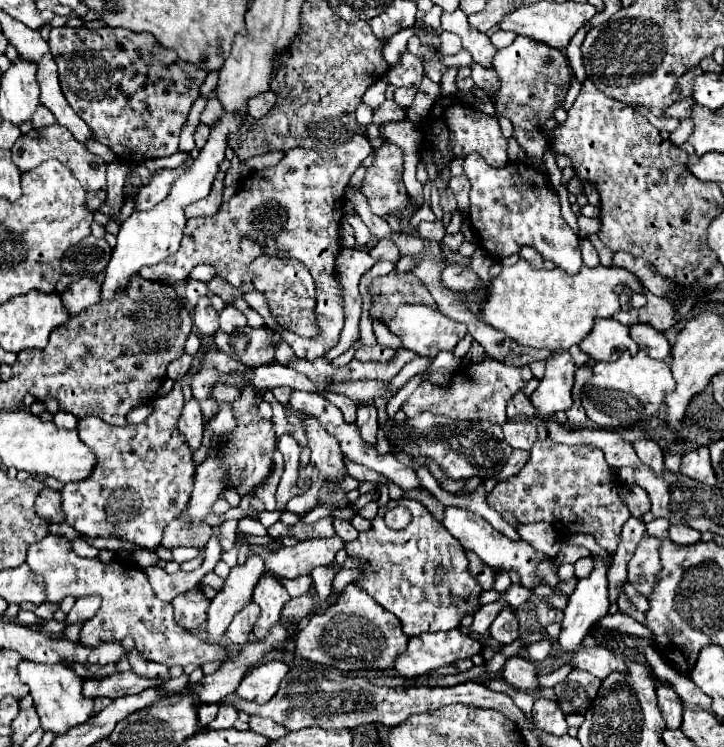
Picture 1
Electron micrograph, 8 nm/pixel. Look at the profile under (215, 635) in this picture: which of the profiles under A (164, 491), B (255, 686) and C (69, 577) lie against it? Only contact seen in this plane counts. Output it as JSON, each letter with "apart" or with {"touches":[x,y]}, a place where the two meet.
{"A":"apart","B":"apart","C":{"touches":[212,643]}}

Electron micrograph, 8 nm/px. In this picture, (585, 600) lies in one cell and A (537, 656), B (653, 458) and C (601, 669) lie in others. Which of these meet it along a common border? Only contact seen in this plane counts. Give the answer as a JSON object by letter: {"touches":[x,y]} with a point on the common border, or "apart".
{"A":{"touches":[554,648]},"B":"apart","C":{"touches":[572,652]}}

